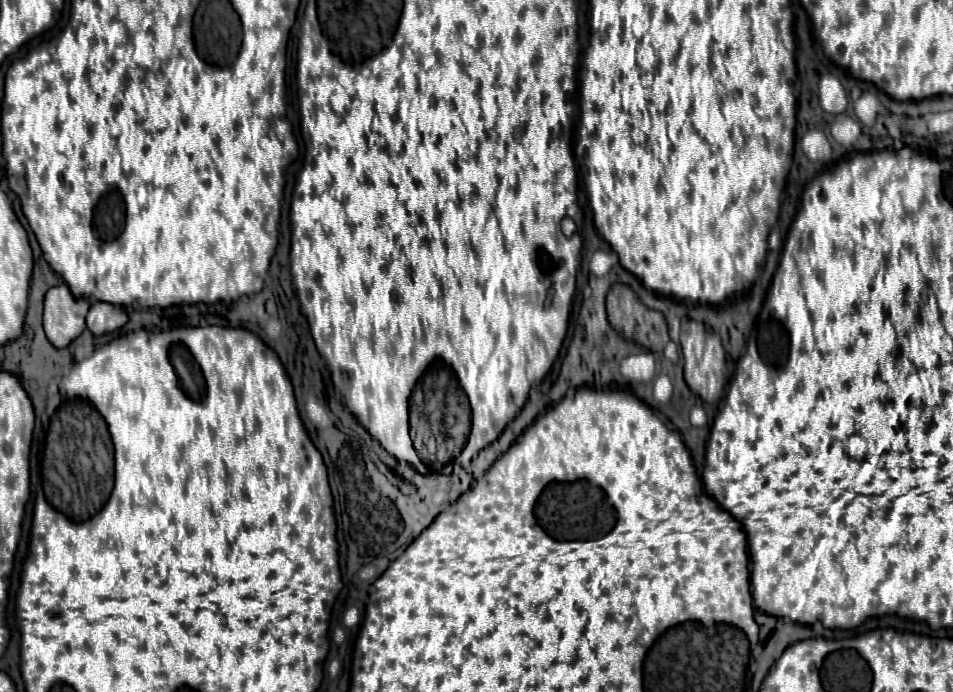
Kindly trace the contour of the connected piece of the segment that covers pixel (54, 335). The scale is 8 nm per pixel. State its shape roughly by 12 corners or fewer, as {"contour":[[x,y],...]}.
{"contour":[[66,284],[44,300],[44,332],[66,348],[86,328],[86,298]]}

